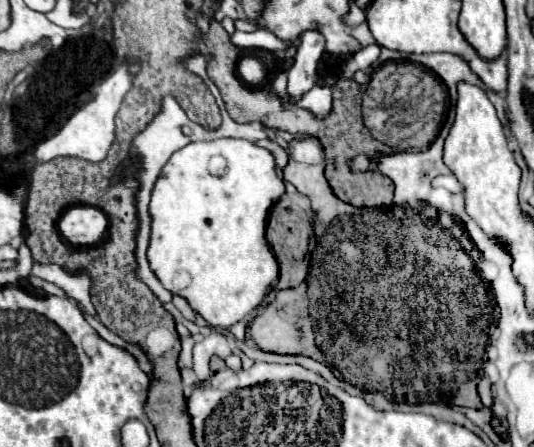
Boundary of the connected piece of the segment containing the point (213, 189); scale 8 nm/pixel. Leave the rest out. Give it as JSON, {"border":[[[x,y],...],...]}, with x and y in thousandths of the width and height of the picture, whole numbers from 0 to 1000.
{"border":[[[463,311],[365,315],[324,342],[290,409],[279,459],[287,503],[275,575],[294,624],[324,660],[346,664],[395,732],[425,736],[459,714],[522,620],[519,579],[496,539],[496,508],[504,468],[530,432],[534,414],[515,387],[511,347]]]}

